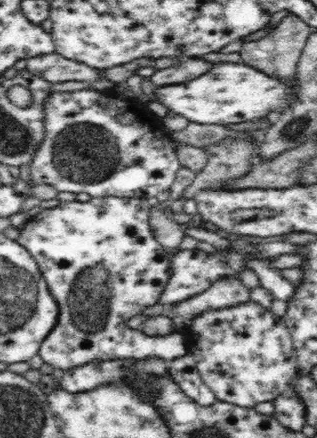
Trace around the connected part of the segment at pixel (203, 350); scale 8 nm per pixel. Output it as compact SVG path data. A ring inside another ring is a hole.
M254 301L206 310L185 330L188 352L196 361L201 379L214 396L244 408L270 402L282 394L297 374L293 338L283 318Z

